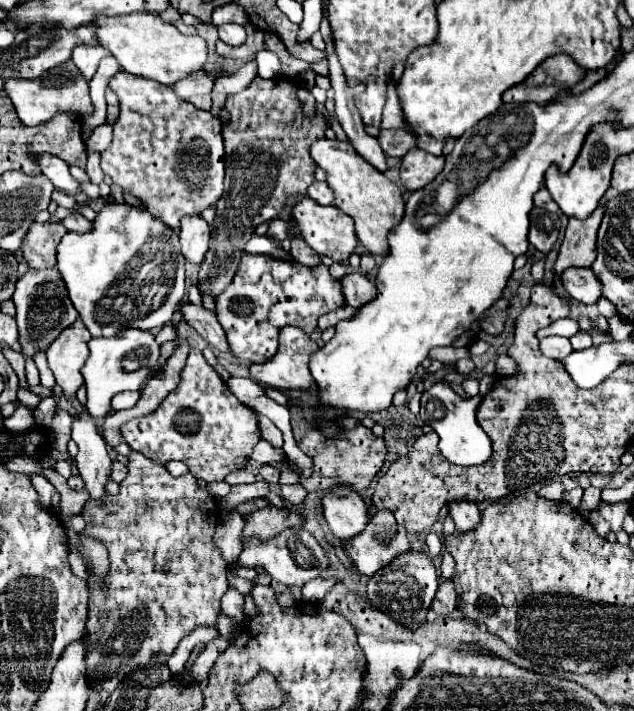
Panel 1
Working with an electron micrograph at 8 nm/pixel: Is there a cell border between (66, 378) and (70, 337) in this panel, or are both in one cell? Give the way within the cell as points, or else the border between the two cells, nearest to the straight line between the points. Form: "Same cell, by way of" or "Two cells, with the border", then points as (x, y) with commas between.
Same cell, by way of (69, 357)

